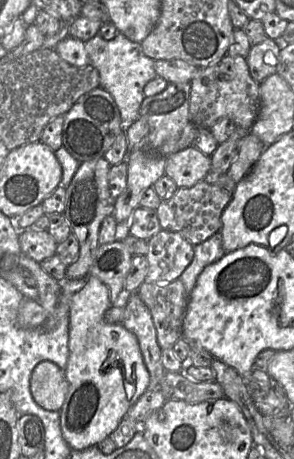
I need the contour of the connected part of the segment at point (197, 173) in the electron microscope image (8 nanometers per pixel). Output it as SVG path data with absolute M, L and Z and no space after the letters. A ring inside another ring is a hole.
M195 146L187 147L167 157L165 175L179 188L189 188L205 180L211 172L211 157Z

